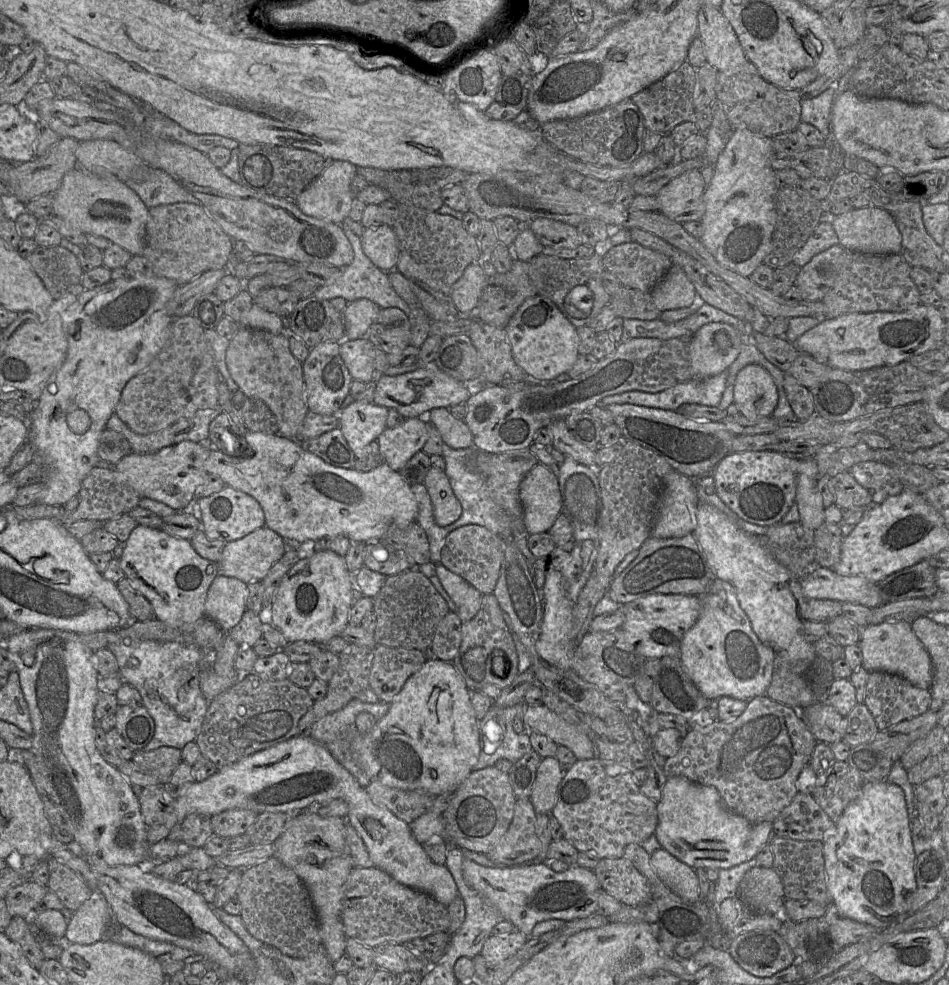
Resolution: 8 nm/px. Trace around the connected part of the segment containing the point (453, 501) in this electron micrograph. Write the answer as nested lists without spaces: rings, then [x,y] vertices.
[[[430,468],[423,484],[429,493],[436,523],[446,527],[456,522],[462,514],[462,505],[455,496],[445,472]]]

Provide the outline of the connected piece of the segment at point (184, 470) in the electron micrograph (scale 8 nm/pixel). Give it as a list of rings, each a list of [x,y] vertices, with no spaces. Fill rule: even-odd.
[[[182,441],[151,454],[131,452],[111,467],[123,475],[141,498],[162,502],[175,511],[191,511],[190,504],[195,499],[195,492],[205,482],[208,474],[204,462],[209,453],[210,445],[206,443]]]

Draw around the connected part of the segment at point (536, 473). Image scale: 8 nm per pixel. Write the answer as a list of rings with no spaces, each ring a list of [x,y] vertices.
[[[541,463],[536,464],[519,486],[526,532],[548,532],[561,512],[559,479]]]

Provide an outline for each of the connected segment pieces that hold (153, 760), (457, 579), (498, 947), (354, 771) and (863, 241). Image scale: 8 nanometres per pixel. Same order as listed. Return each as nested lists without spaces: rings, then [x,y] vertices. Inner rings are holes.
[[[164,746],[150,751],[136,751],[132,761],[142,768],[151,770],[159,780],[158,785],[163,785],[170,780],[182,762],[181,749]]]
[[[436,564],[436,575],[441,585],[456,605],[456,613],[462,622],[471,620],[481,607],[482,594],[459,575],[442,564]]]
[[[518,930],[509,934],[491,935],[485,941],[480,954],[484,957],[488,969],[495,968],[514,955],[527,941],[528,936]]]
[[[353,699],[342,709],[315,722],[309,729],[310,737],[326,747],[331,755],[355,777],[363,788],[368,786],[370,780],[354,761],[350,750],[351,740],[357,734],[355,728],[356,717],[362,712],[368,712],[376,720],[379,720],[387,713],[389,707],[389,703],[381,701],[370,704]]]
[[[869,205],[830,218],[839,244],[845,249],[863,253],[900,253],[902,237],[890,212]]]

